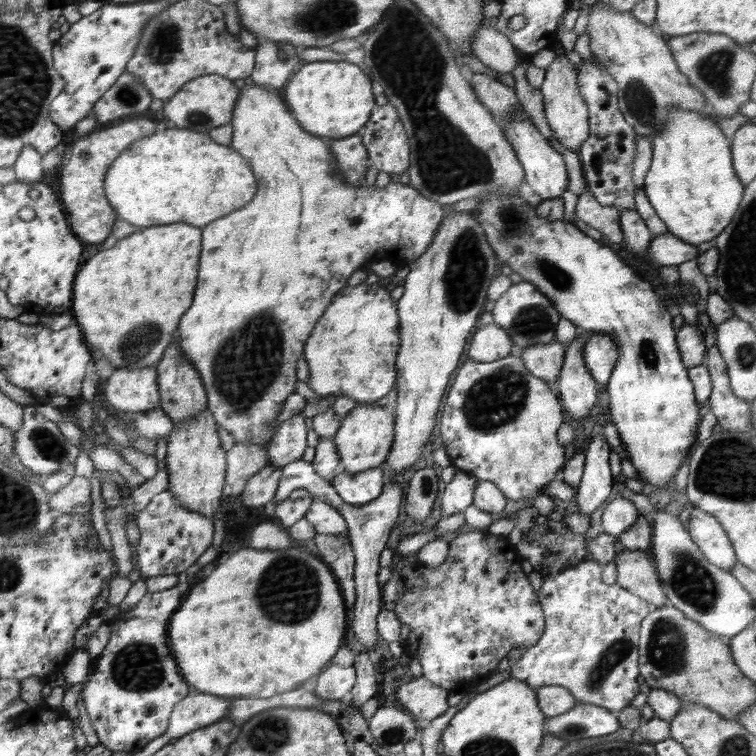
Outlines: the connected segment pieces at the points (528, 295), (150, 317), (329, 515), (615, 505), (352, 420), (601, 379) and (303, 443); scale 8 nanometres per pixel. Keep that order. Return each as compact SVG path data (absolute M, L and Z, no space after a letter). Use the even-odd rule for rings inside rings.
M521 281L513 284L496 300L492 311L494 324L503 327L511 336L515 351L527 349L528 346L550 344L555 341L556 327L561 315L555 310L551 299L548 299L535 283Z
M186 222L152 226L144 232L132 232L124 236L124 240L119 238L116 248L94 256L80 272L75 286L76 310L72 312L83 328L89 346L104 350L103 357L110 358L116 370L159 365L170 345L175 342L184 316L195 305L198 258L202 256L200 234L203 234L201 227Z
M320 499L312 501L305 519L312 523L318 535L346 535L348 537L350 532L342 512Z
M618 495L608 501L602 512L602 526L604 533L616 538L626 533L638 521L639 509L635 502Z
M357 404L338 426L338 433L333 442L339 451L340 464L349 473L362 473L368 469L375 469L384 463L395 444L395 418L380 405Z
M594 333L584 346L583 360L595 382L605 385L610 381L616 362L619 361L619 348L610 336Z
M297 414L294 418L281 420L276 428L276 435L266 445L269 463L281 468L299 461L307 446L307 428L304 417Z

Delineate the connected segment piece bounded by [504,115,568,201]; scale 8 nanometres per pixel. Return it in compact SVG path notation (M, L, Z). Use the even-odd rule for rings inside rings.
M512 115L505 120L506 137L510 139L518 157L524 166L526 184L532 188L541 200L560 196L568 186L568 172L562 156L548 144L548 139L542 136L532 121L523 119L520 115Z

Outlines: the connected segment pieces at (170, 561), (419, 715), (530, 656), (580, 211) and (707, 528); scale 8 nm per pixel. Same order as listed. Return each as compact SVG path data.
M167 490L159 494L148 505L146 510L137 514L136 521L141 532L141 539L138 546L138 569L140 572L139 580L147 581L149 578L166 577L170 575L182 575L190 572L192 568L196 568L196 560L208 550L208 546L212 544L212 534L214 534L214 526L212 526L212 519L208 518L206 514L200 514L199 511L190 510L184 506L179 498L175 497L172 490Z
M413 677L396 688L397 700L415 719L427 723L447 712L448 690L424 677Z
M568 531L565 534L547 533L536 540L518 543L522 558L530 561L534 572L539 572L544 584L538 594L538 602L544 613L546 632L541 639L523 650L522 658L511 664L511 678L520 679L537 689L543 686L563 686L578 703L595 704L615 714L631 705L638 694L638 649L640 622L646 620L651 611L646 599L640 598L627 587L616 584L608 586L604 576L605 564L596 559L584 560L587 544L582 533Z
M587 187L578 197L575 214L582 222L610 238L612 243L622 242L624 239L623 230L620 230L622 220L618 208L600 203Z
M692 506L683 519L691 538L702 548L707 559L729 572L737 562L735 550L718 519L701 508Z

